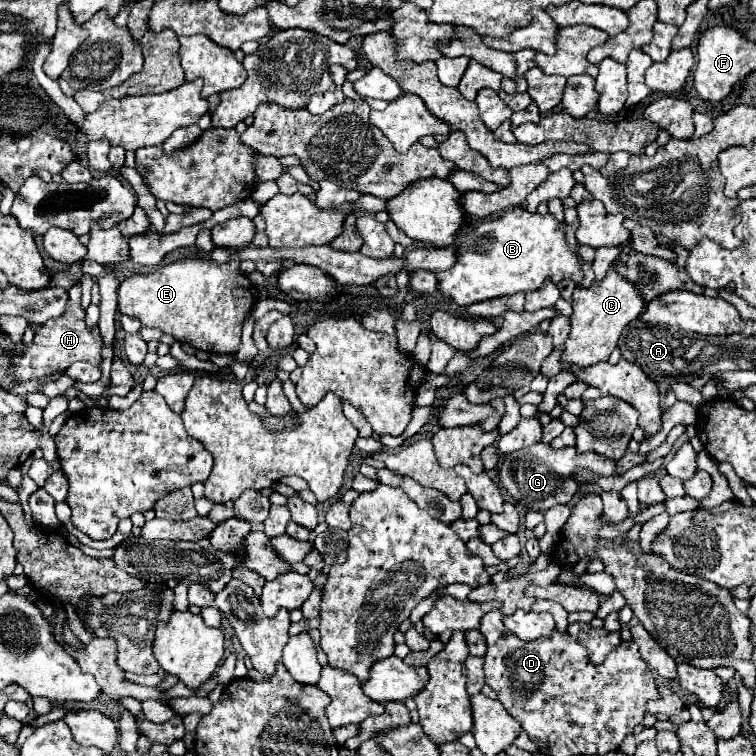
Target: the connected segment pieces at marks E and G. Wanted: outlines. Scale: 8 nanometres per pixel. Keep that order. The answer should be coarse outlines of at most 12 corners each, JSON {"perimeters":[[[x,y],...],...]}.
{"perimeters":[[[239,263],[135,273],[119,311],[207,353],[237,353],[257,301]],[[537,441],[503,457],[503,489],[529,511],[571,503],[575,467],[615,461]]]}

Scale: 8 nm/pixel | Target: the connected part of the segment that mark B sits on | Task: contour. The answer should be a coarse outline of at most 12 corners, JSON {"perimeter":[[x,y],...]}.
{"perimeter":[[523,207],[457,239],[457,305],[583,281],[565,221]]}

